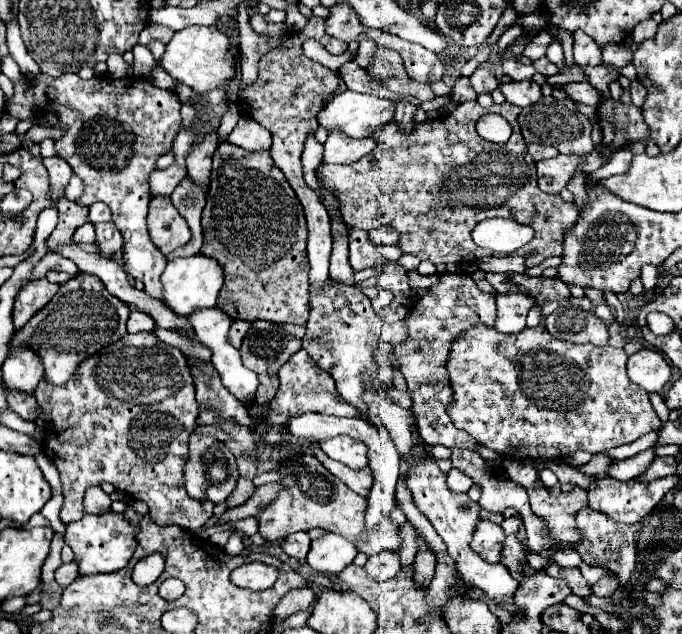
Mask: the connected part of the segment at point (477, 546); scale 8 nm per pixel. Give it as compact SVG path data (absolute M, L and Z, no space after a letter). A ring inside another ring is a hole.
M481 520L477 524L475 536L471 540L471 548L483 558L489 560L489 564L501 562L501 552L503 552L503 542L505 534L503 528L491 520Z

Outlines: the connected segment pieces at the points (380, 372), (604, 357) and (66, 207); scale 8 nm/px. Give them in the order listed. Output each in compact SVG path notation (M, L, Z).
M327 280L321 290L311 296L311 316L305 324L307 334L301 340L313 362L335 380L339 396L353 404L359 410L359 416L365 420L369 420L369 408L363 402L363 392L389 392L393 388L393 368L379 366L375 354L383 332L383 320L377 316L377 312L383 311L383 305L390 305L394 296L382 288L378 287L378 290L379 295L369 300L359 286L343 286Z
M475 324L473 328L461 332L461 336L457 336L457 340L453 340L453 344L451 344L451 352L449 352L449 360L447 360L445 368L449 372L449 382L451 382L451 388L453 388L453 402L447 406L447 412L449 412L453 424L459 430L465 430L479 444L495 450L501 456L519 458L519 460L551 460L551 458L565 458L569 454L577 452L577 450L587 450L591 454L599 454L599 452L605 452L605 450L621 446L621 444L631 444L637 438L641 438L643 434L657 432L663 426L657 412L653 410L653 406L649 402L649 394L643 388L637 388L637 384L633 384L627 378L625 364L627 364L625 350L617 350L617 348L611 348L611 346L563 342L563 340L553 338L543 326L523 328L517 334L503 334L503 332L489 328L485 324Z
M61 198L59 204L59 224L53 230L53 234L47 238L47 248L55 250L55 246L71 242L73 232L77 226L83 226L85 222L89 222L89 208L69 202L67 198Z

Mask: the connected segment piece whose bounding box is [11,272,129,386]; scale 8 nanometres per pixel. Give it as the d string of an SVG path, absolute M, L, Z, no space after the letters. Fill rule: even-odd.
M77 274L69 282L61 284L53 300L41 308L23 328L15 330L11 338L11 350L33 348L45 368L45 380L49 384L65 384L71 380L83 360L97 354L101 348L121 340L127 334L125 322L129 306L111 296L101 280L93 274Z

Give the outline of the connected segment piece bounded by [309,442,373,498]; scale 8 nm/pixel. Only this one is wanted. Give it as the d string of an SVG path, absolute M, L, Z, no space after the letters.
M315 442L315 444L309 444L311 446L311 452L313 456L331 472L335 474L341 482L345 482L353 492L357 492L359 496L367 498L369 492L371 492L371 486L373 486L373 470L369 466L361 468L361 470L353 470L341 462L335 462L331 460L329 456L325 456L325 452L321 452L321 446Z

